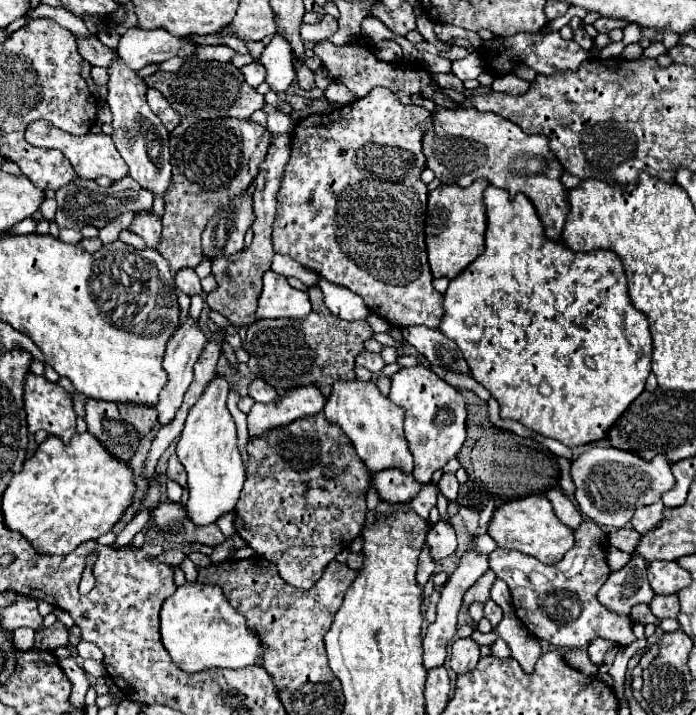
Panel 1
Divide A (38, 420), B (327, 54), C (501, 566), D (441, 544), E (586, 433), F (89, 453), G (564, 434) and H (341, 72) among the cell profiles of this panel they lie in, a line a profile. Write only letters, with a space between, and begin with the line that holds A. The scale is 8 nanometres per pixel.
A
B H
C
D
E G
F

